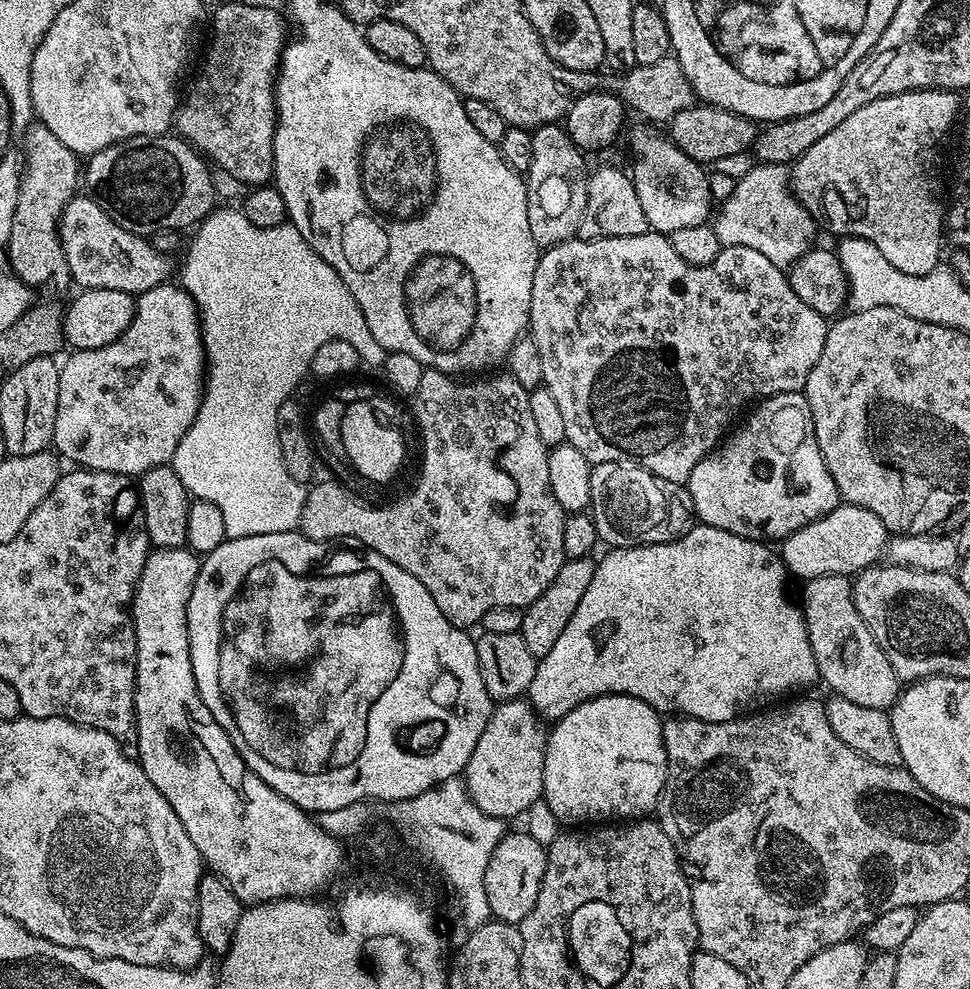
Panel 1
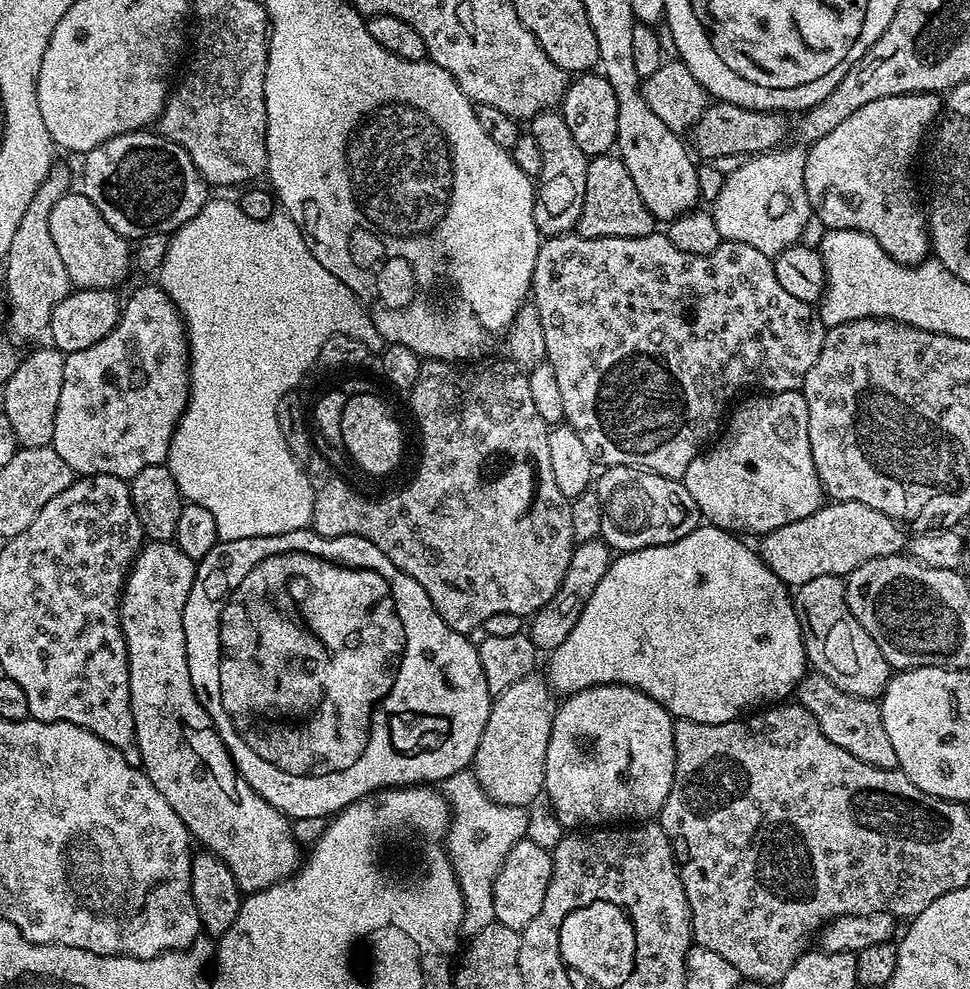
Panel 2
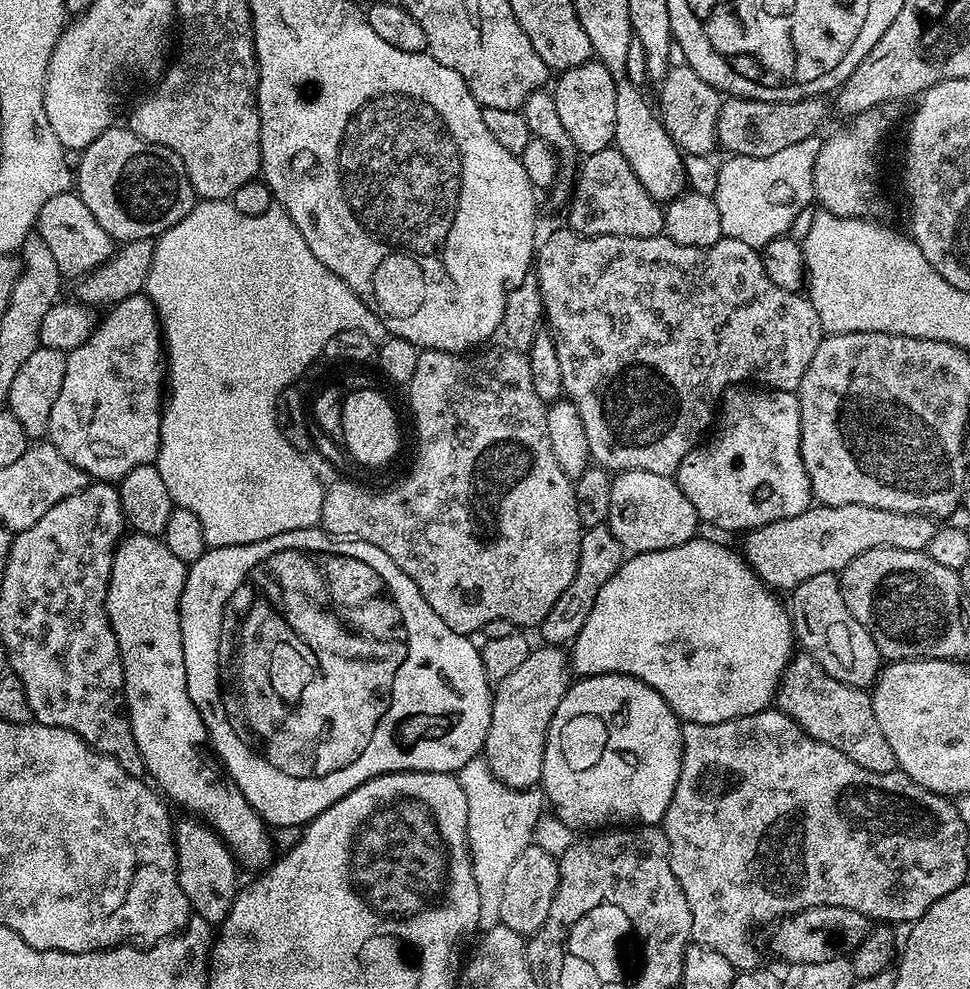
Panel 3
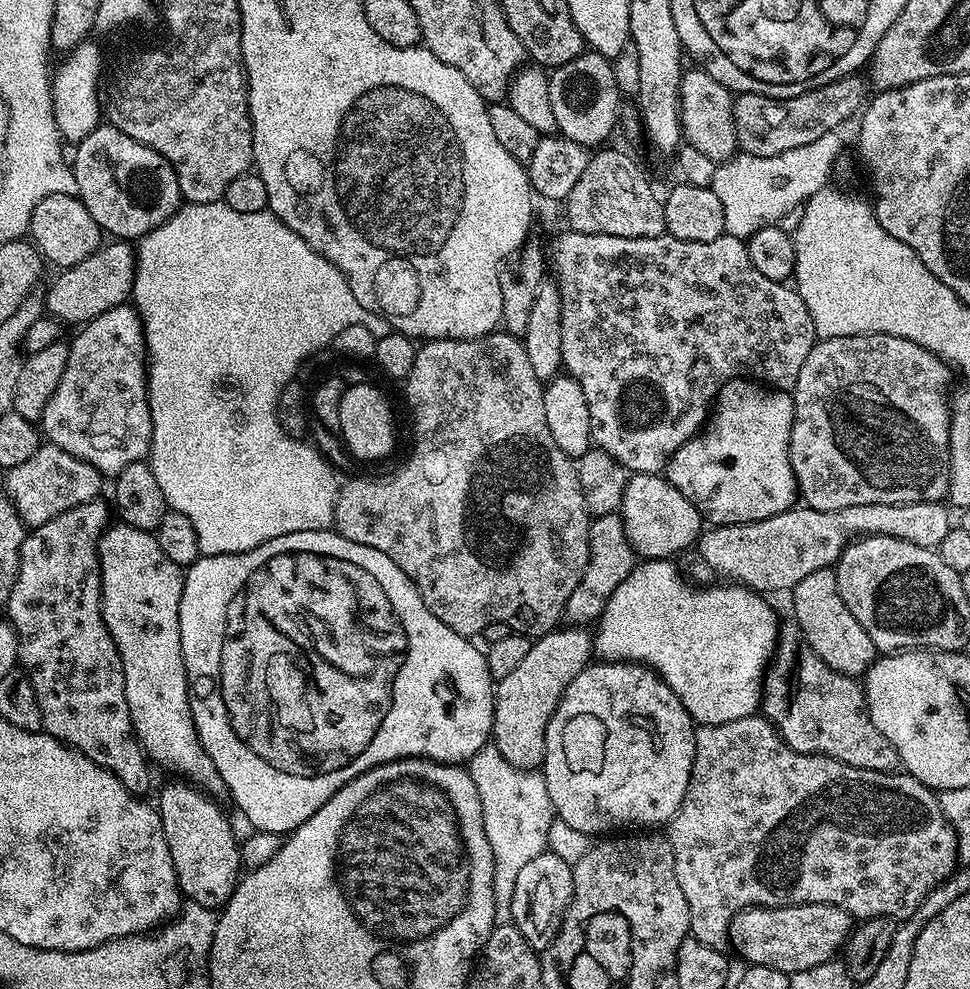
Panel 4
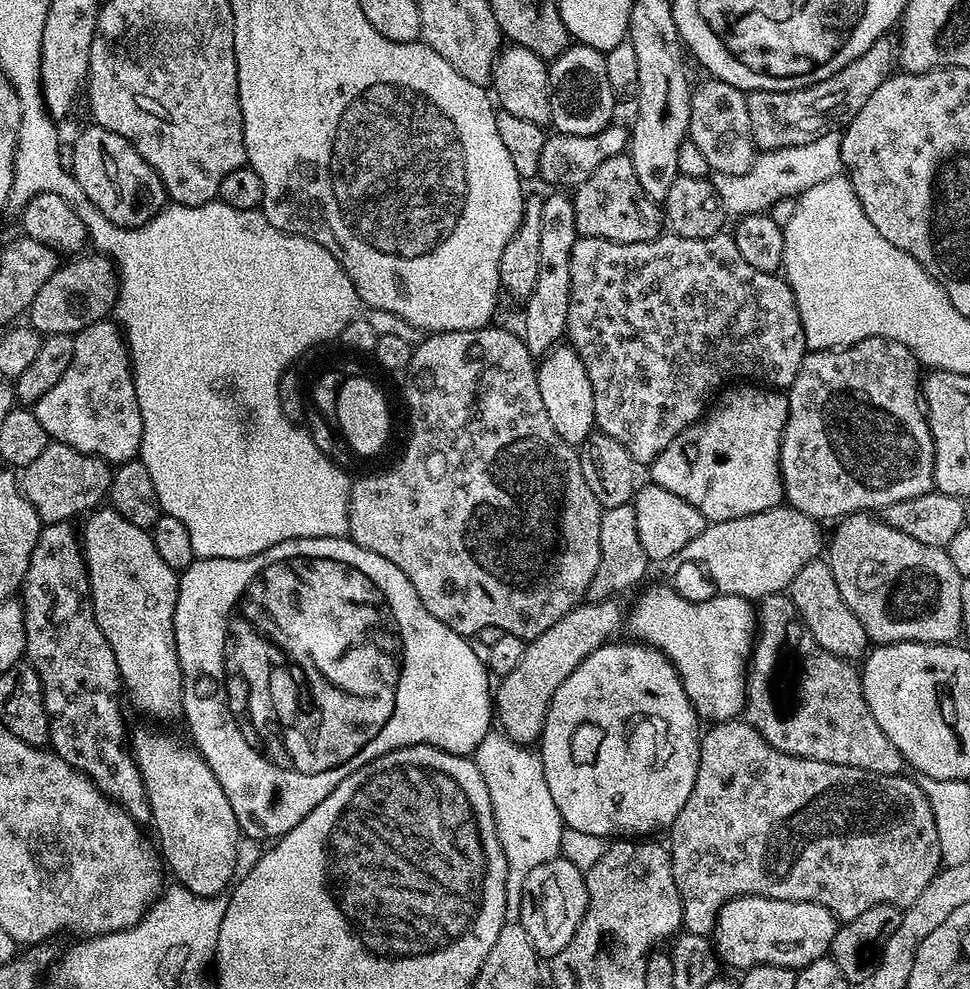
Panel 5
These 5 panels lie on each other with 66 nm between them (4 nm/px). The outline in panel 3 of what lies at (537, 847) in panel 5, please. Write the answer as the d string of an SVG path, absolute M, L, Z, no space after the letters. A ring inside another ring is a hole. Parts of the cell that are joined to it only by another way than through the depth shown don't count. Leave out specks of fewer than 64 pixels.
M477 758L472 760L472 796L466 796L466 802L472 803L472 811L468 813L468 851L472 853L474 878L478 882L478 925L487 930L501 924L500 911L506 874L510 866L514 866L514 858L518 858L518 854L522 854L522 850L532 844L534 828L538 826L538 818L546 808L546 797L543 791L536 788L506 786L492 773L487 760Z

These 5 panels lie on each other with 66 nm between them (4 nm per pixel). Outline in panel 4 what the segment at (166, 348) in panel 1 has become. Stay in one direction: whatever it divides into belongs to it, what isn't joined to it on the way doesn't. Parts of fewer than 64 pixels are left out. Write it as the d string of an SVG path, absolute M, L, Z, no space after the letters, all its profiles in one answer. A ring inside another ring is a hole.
M131 303L114 306L114 310L106 310L106 314L98 314L98 318L88 321L79 329L80 332L68 344L66 370L62 370L62 382L58 382L58 390L50 394L50 402L46 402L46 410L38 422L46 437L47 443L66 450L66 454L74 454L74 458L82 458L82 462L90 462L101 474L115 474L134 462L144 460L148 456L148 448L152 444L152 423L150 422L150 406L148 405L148 366L144 350L144 327L140 321L140 313Z

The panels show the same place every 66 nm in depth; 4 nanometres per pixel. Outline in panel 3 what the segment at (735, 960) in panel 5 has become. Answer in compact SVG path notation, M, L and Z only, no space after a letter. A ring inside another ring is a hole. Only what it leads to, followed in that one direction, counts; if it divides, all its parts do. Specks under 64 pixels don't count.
M814 906L783 917L772 930L772 952L788 960L789 965L830 962L830 958L851 953L852 949L867 938L870 920L869 917L858 914L858 910L850 910L846 906Z

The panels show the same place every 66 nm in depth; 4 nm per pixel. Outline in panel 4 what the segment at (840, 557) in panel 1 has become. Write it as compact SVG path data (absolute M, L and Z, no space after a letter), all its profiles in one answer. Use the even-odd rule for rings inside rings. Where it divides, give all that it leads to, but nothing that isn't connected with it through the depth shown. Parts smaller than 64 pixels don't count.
M940 502L909 504L867 504L846 510L814 510L793 506L774 518L762 518L745 524L712 526L698 541L700 556L717 572L717 577L743 584L754 592L769 594L790 590L806 574L832 568L847 544L861 536L889 536L914 542L914 546L939 549L942 538L954 527L954 516Z

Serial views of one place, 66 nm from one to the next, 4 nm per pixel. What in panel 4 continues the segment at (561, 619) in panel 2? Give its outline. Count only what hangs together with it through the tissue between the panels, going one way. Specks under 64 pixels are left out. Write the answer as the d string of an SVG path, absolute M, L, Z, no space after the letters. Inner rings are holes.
M616 512L595 517L589 523L588 533L590 534L588 565L582 574L582 582L574 586L574 594L570 594L564 607L562 620L568 626L588 626L599 621L606 602L610 602L610 594L614 594L614 590L618 590L618 586L626 582L626 578L638 563L636 550L628 541L624 523L620 521Z

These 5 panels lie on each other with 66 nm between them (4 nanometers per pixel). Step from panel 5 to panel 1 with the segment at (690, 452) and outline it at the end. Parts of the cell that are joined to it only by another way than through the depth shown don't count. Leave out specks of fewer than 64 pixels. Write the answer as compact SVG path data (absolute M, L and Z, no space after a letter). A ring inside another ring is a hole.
M783 392L777 396L761 399L759 404L760 408L753 407L747 413L747 416L749 415L748 421L744 425L741 423L723 443L704 456L702 462L698 462L698 466L694 466L694 474L690 474L686 487L692 499L692 511L699 523L709 524L718 530L730 530L730 534L738 534L747 540L755 540L757 542L773 542L772 540L776 540L775 542L780 542L783 541L785 536L789 536L792 532L797 532L802 526L814 522L826 514L830 514L830 510L837 508L842 501L838 486L834 486L834 478L830 478L830 470L826 470L826 462L822 458L822 450L818 450L818 438L814 434L814 422L810 414L810 406L803 392Z

